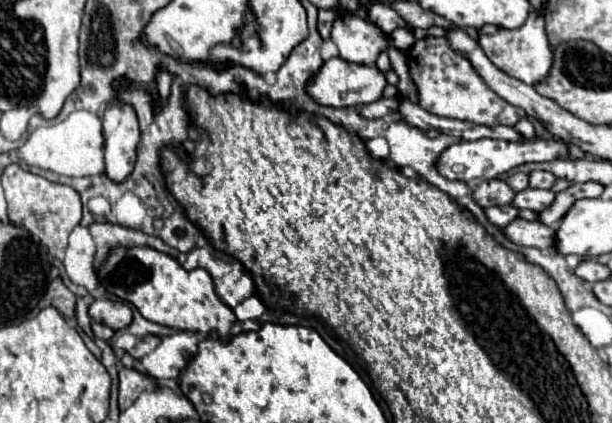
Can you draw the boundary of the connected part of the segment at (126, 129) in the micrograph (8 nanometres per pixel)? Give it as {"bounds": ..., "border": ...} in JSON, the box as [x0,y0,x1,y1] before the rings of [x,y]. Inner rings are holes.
{"bounds":[103,105,141,181],"border":[[[109,105],[103,115],[105,135],[105,173],[111,181],[125,181],[135,163],[135,149],[141,141],[135,111],[129,105]]]}

